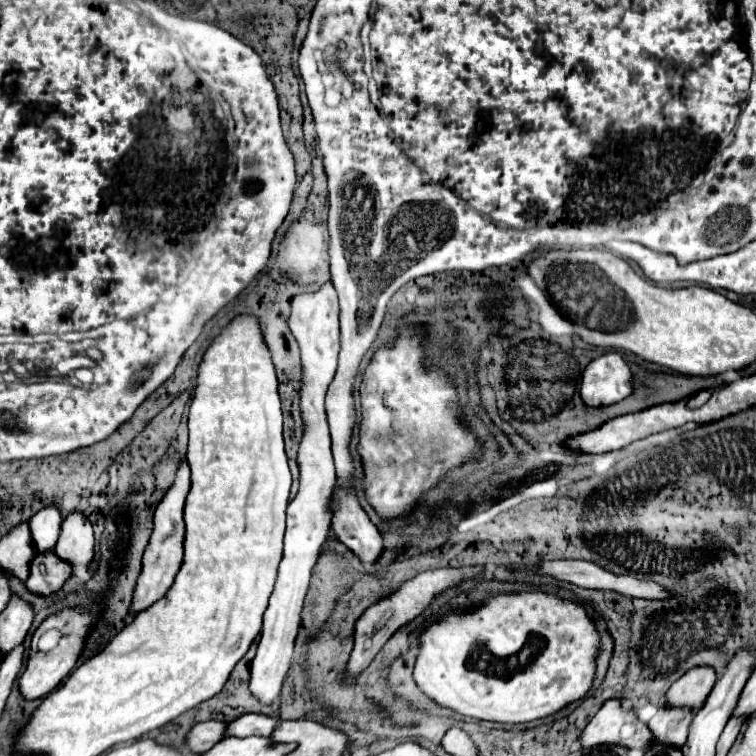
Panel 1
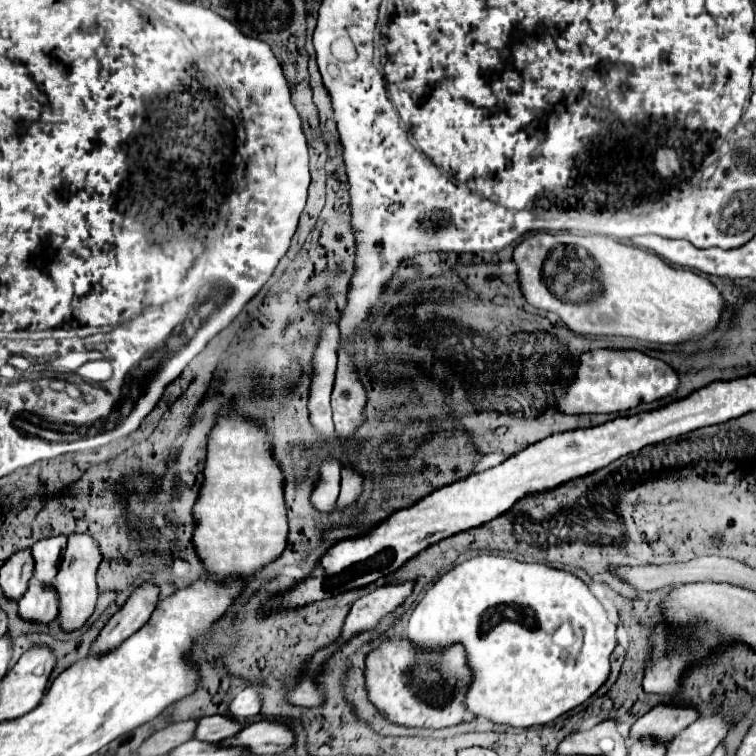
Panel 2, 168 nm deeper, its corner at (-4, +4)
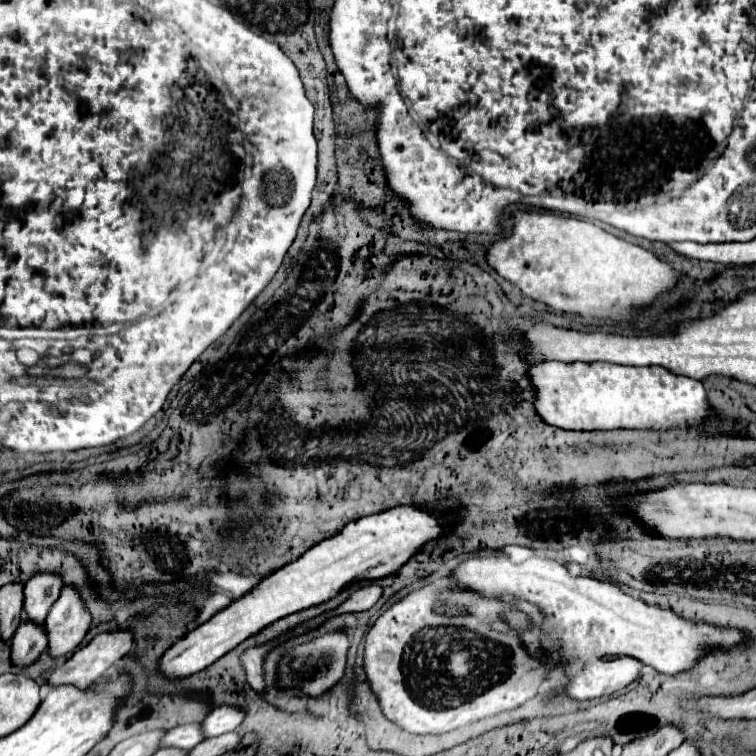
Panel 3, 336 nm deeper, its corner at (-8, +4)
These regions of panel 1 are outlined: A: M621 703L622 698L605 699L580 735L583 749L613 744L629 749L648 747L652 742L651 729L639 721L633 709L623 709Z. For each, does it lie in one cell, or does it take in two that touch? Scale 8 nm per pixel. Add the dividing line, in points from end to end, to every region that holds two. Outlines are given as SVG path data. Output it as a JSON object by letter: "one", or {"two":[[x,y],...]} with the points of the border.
{"A":"one"}

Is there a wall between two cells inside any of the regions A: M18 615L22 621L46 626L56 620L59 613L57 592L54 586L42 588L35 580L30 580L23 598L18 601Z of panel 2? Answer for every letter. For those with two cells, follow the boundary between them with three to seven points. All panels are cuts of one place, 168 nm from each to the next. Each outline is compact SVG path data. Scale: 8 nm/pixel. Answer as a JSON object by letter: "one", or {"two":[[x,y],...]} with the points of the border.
{"A":"one"}

